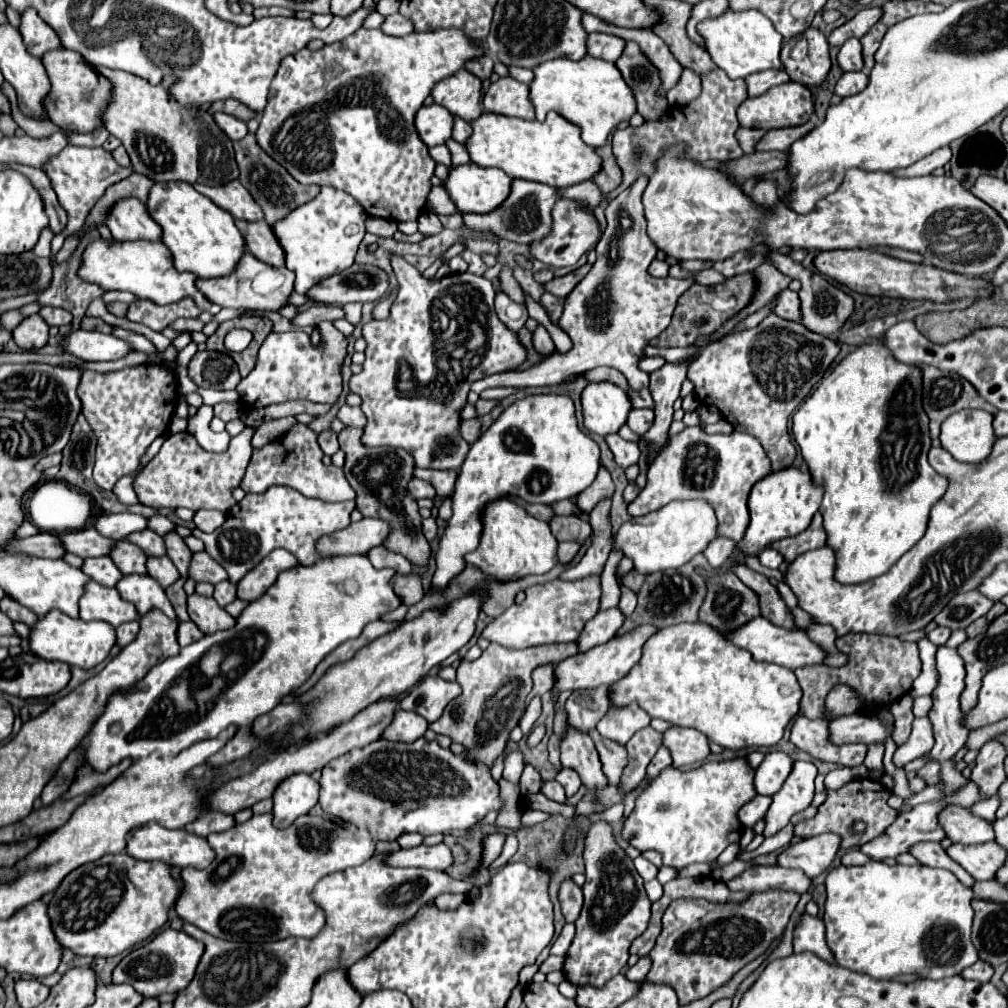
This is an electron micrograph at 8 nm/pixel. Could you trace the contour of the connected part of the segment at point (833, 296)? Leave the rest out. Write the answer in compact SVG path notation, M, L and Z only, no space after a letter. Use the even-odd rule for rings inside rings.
M774 251L772 255L772 261L778 269L782 269L786 275L794 277L794 279L800 279L802 281L802 289L800 289L800 309L802 309L802 325L818 335L832 335L836 333L844 321L850 317L850 313L854 311L854 299L850 295L846 295L842 289L838 289L836 285L832 285L826 277L822 277L822 273L818 271L812 271L812 269L806 269L804 265L792 261L790 255L782 255L778 251Z

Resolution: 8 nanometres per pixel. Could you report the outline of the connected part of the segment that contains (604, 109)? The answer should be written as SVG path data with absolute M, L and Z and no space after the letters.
M586 55L582 61L570 61L566 57L550 59L534 69L534 81L530 83L530 99L536 107L536 119L544 121L548 111L556 111L570 123L582 129L582 141L590 147L602 147L608 135L618 123L630 121L636 113L634 93L624 83L618 67L604 59Z

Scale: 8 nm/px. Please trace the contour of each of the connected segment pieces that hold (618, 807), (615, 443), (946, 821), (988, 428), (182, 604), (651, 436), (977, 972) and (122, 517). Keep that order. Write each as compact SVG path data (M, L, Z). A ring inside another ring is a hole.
M617 803L608 807L604 812L593 815L595 820L604 819L610 823L623 822L624 820L624 806L623 803Z
M612 433L612 435L606 435L604 437L610 451L614 453L614 459L620 467L628 467L628 465L634 465L638 463L638 457L640 457L640 449L638 449L638 443L634 441L626 441L622 439L618 433Z
M948 805L940 817L938 817L942 829L946 831L946 837L952 843L972 845L972 843L986 843L994 839L992 823L974 817L968 809L958 805Z
M964 409L942 423L942 447L964 463L984 461L990 455L994 439L992 415L988 411Z
M180 577L178 581L174 581L174 585L170 585L168 589L166 589L166 595L168 595L168 599L170 599L170 603L172 603L172 607L174 607L174 611L176 611L176 615L178 615L178 621L188 621L190 617L188 617L188 613L186 613L186 593L184 593L184 577Z
M682 361L682 363L664 363L658 371L654 371L650 375L650 393L656 401L656 419L654 425L650 427L650 431L644 435L646 441L652 443L652 455L648 457L648 461L654 459L654 453L666 443L668 439L668 427L672 423L672 415L674 415L674 401L680 395L680 387L686 379L690 361Z
M976 961L974 965L970 965L970 967L966 967L960 975L964 977L964 979L976 979L976 981L990 981L990 977L992 977L992 973L994 973L994 969L990 967L990 965L986 965L984 961Z
M104 513L96 519L94 529L98 529L98 533L104 533L104 537L126 539L126 535L146 529L146 519L134 513L116 513L116 515Z

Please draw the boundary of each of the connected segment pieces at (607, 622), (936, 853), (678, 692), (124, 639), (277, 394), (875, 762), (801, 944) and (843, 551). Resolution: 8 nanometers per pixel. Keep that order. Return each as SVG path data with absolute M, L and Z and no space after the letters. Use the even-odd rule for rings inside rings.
M620 607L600 611L596 617L592 617L592 621L586 623L584 631L576 639L580 651L588 651L594 645L610 641L622 627L622 623L624 623L624 613L620 611Z
M922 841L922 843L918 843L918 845L912 845L912 847L908 849L908 853L910 853L912 857L916 857L922 865L942 867L942 869L952 871L952 873L954 873L964 885L968 885L968 887L972 887L972 883L974 883L974 879L972 879L958 863L954 863L954 861L948 857L948 853L940 847L940 843Z
M696 621L686 625L664 627L642 647L642 661L630 669L622 681L608 687L610 705L638 703L650 717L660 717L672 725L692 727L702 731L712 743L726 749L742 747L772 747L782 739L784 727L798 713L802 689L790 669L772 663L758 663L744 649L728 643L714 627Z
M132 621L132 623L128 623L128 625L120 625L118 629L116 629L116 635L118 635L118 639L116 639L116 645L118 647L126 647L128 643L132 643L134 639L136 639L136 635L138 635L138 621Z
M322 321L320 343L312 345L308 333L270 333L258 351L254 369L236 387L240 403L246 411L266 405L278 405L294 399L316 403L336 403L342 393L342 365L348 355L348 339L330 321Z
M868 745L866 767L882 771L882 757L884 757L884 745Z
M802 913L794 929L794 953L802 951L810 951L828 963L832 961L832 953L824 941L824 923L820 917Z
M884 339L880 341L870 341L870 343L862 343L856 351L852 351L848 357L844 357L834 369L832 373L822 379L822 383L818 385L818 389L802 403L800 409L796 409L794 417L792 417L792 433L794 439L804 455L804 461L810 469L810 473L814 473L816 481L824 483L824 499L820 503L820 513L824 517L824 529L828 535L828 545L834 547L836 551L836 581L840 583L862 583L868 579L874 579L882 573L886 573L908 549L912 549L926 533L926 523L928 523L928 513L930 509L938 503L938 499L946 493L948 489L948 481L944 477L940 477L932 465L928 463L928 451L930 451L930 429L928 429L928 417L926 411L922 409L922 369L918 365L908 365L908 363L900 363L892 357L892 353L886 349Z

